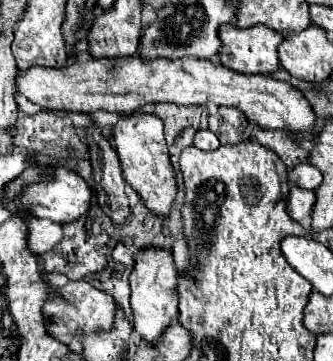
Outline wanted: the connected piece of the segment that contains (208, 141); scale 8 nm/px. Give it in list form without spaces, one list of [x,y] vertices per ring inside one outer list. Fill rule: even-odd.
[[[198,130],[196,132],[196,138],[194,138],[194,146],[202,148],[202,150],[216,150],[220,146],[220,140],[218,136],[212,132],[212,130]]]

